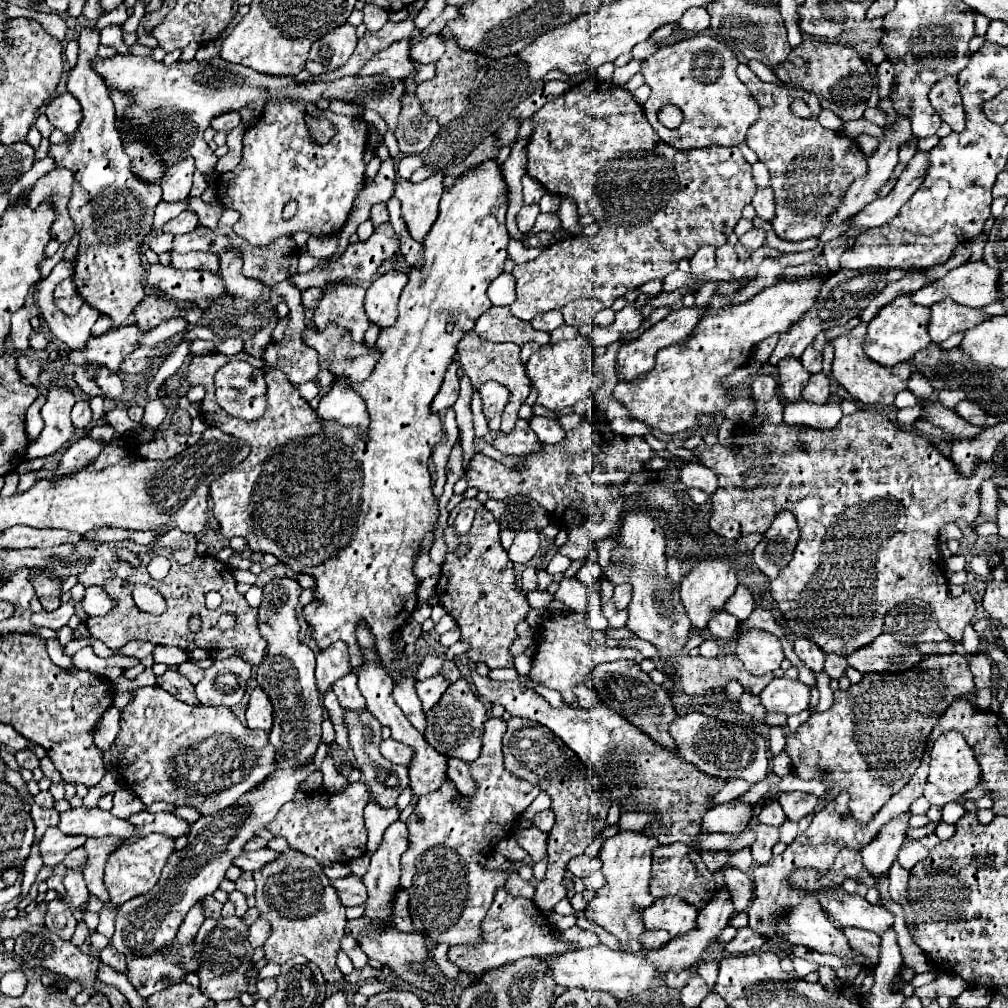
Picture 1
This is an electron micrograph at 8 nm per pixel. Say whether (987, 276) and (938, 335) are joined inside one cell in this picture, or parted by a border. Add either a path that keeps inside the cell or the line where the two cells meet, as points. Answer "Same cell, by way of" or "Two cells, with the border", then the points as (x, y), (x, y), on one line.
Two cells, with the border (930, 307), (934, 305), (934, 303), (939, 303), (940, 301), (942, 301), (942, 299), (952, 298), (954, 301), (956, 301), (956, 303), (982, 310)

